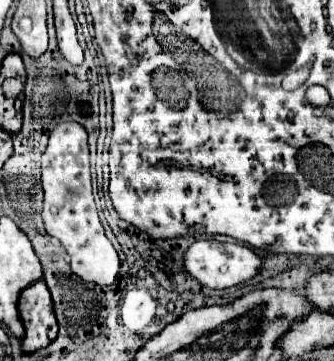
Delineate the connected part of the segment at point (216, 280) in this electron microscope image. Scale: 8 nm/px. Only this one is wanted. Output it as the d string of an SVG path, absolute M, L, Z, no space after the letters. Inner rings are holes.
M197 240L185 252L185 268L203 286L225 290L225 288L231 288L231 286L237 286L237 284L251 280L261 268L261 258L247 246L223 244L223 242L217 242L217 240Z

